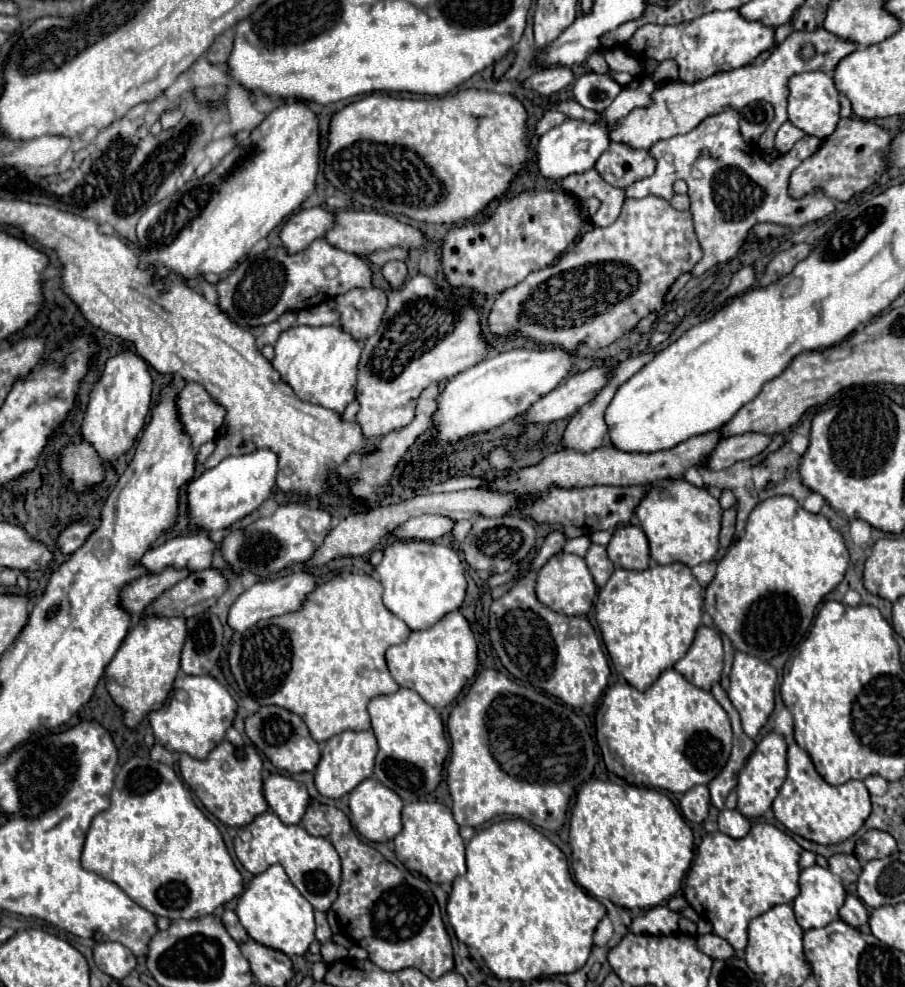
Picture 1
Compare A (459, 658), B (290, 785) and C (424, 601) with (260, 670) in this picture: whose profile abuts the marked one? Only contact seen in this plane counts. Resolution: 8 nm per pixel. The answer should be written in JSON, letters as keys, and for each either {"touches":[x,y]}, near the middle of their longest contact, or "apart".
{"A":{"touches":[386,661]},"B":"apart","C":{"touches":[387,607]}}

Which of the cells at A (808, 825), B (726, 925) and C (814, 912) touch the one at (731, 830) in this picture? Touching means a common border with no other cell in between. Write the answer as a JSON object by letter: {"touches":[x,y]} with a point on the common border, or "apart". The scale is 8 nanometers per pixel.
{"A":"apart","B":{"touches":[734,837]},"C":"apart"}

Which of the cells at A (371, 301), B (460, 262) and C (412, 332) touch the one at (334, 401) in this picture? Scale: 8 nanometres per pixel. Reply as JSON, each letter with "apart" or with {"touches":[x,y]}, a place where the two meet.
{"A":{"touches":[348,331]},"B":"apart","C":{"touches":[358,371]}}

